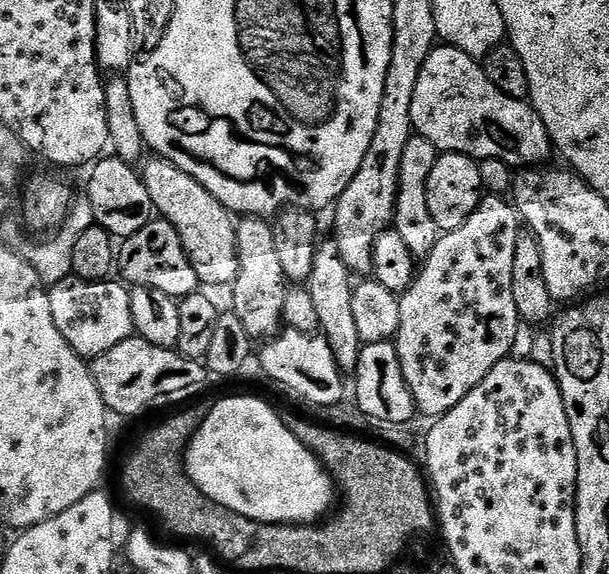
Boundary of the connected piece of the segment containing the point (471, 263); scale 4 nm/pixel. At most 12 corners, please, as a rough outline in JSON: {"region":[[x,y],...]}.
{"region":[[486,195],[398,297],[422,415],[512,355],[521,219]]}

